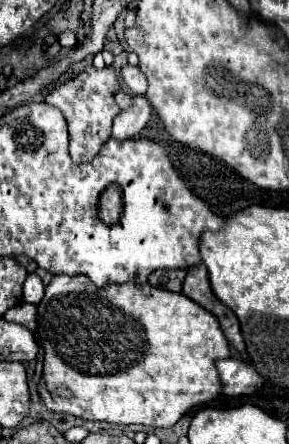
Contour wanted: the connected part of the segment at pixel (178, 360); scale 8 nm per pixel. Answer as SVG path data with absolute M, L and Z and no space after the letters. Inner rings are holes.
M54 276L38 304L36 320L36 338L44 350L44 370L38 394L44 406L52 412L112 424L170 428L190 408L202 406L220 396L220 378L214 362L218 358L230 358L230 346L216 316L202 310L202 306L184 294L160 290L150 284L138 286L132 282L98 288L90 278ZM58 382L68 390L63 387L52 394Z

